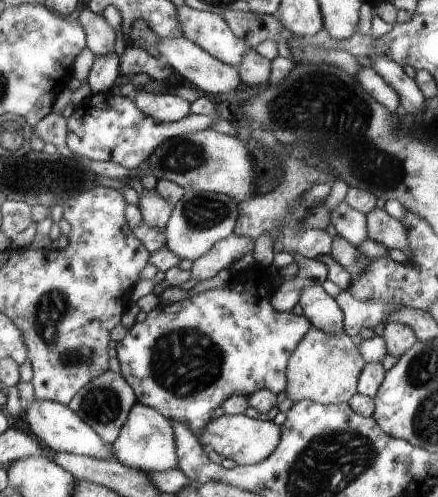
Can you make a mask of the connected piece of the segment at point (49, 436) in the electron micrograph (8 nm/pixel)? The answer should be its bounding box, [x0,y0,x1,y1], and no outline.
[24,398,114,460]

